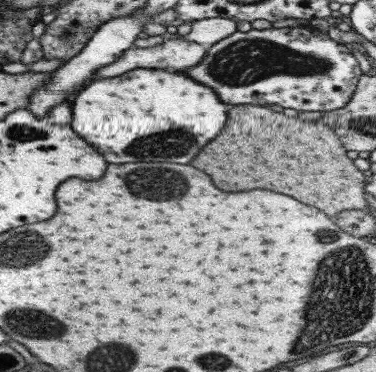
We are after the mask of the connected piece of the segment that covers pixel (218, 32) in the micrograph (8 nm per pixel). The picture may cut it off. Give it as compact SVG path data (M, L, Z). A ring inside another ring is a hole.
M219 16L191 21L189 33L178 35L177 38L210 46L221 39L225 39L225 37L235 33L235 31L237 29L233 20Z

